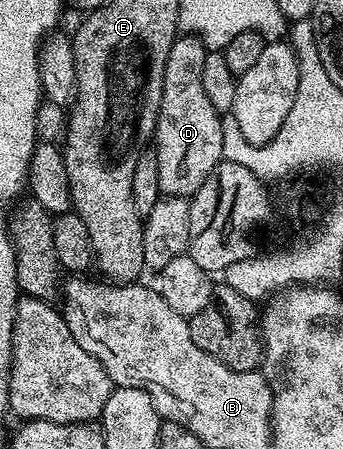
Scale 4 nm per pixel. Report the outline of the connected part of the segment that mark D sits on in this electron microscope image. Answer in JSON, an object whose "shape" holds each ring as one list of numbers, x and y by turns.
{"shape":[[179,34,168,49,168,65,164,65,164,93,160,97,158,124,153,146,160,165,160,189,163,196,175,195,190,199,208,181,208,173,223,162,222,115,212,109,204,93,204,57,208,48,197,35]]}

